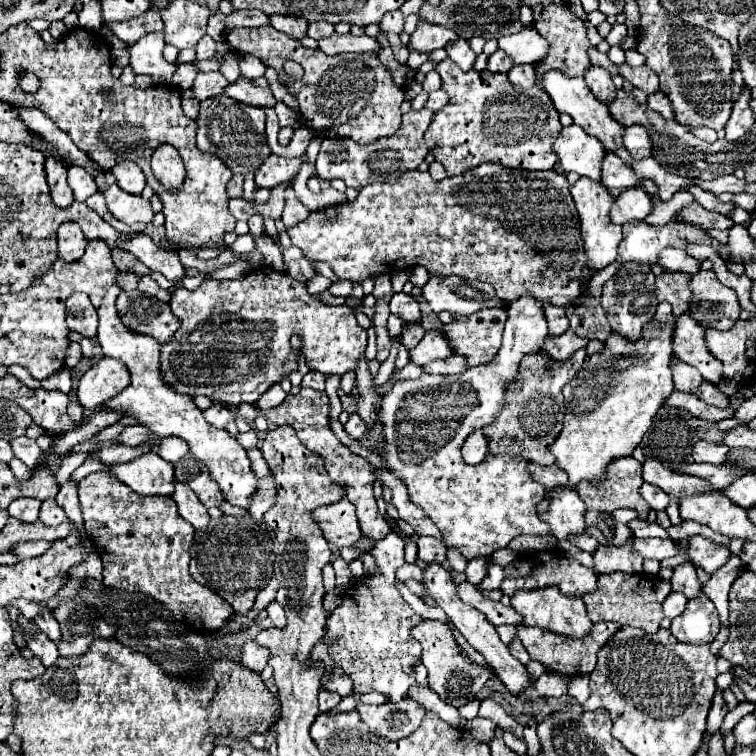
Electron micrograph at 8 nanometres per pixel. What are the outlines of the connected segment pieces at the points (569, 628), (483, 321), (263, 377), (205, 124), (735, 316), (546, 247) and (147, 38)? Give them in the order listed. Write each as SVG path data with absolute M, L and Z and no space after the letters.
M558 587L518 591L512 597L512 607L524 617L524 625L528 625L528 627L550 629L550 631L554 631L558 635L566 635L566 637L584 637L592 629L592 621L586 615L586 605L582 603L582 599L566 595Z
M496 305L490 309L480 309L472 315L466 315L466 317L464 315L452 315L452 323L444 325L440 331L446 335L454 353L466 357L466 369L468 369L468 367L488 365L498 355L498 349L502 345L502 331L504 331L506 319L508 319L506 305Z
M272 267L254 269L236 281L202 281L196 291L178 287L172 293L170 309L180 321L180 327L174 337L162 345L162 377L174 391L186 393L190 397L206 395L212 399L212 403L256 403L264 391L268 391L274 383L280 383L282 377L296 371L298 355L290 345L290 337L294 333L302 337L300 351L306 359L306 365L324 375L344 375L348 371L356 371L358 361L362 359L362 353L368 345L366 329L356 323L350 303L342 307L330 307L322 303L320 295L310 295L306 291L306 283L296 281L284 271L276 271Z
M220 95L218 99L206 99L200 103L196 143L198 149L202 149L204 153L218 155L232 169L232 173L254 173L270 155L264 135L264 109L246 107L244 103L236 103L228 95Z
M712 269L692 275L690 289L694 293L690 317L700 325L728 331L740 319L740 305L734 289L722 285Z
M480 163L478 167L458 175L458 177L446 177L442 181L434 181L430 173L422 173L418 169L404 171L396 181L392 183L370 183L360 189L360 195L356 201L346 201L342 205L332 205L320 211L312 211L308 219L288 229L288 235L292 243L306 255L310 261L324 261L332 267L338 279L350 279L350 281L362 281L366 277L382 275L382 273L396 273L402 269L410 269L414 265L424 265L428 271L434 271L436 275L462 275L464 279L480 279L494 287L496 295L512 303L520 295L534 295L538 301L548 301L554 305L568 305L580 295L582 279L586 279L586 259L582 259L582 235L578 235L578 213L574 211L574 201L570 197L570 183L568 179L558 171L526 171L526 169L508 169L500 163Z
M148 33L130 47L130 67L138 75L148 75L156 85L168 85L176 67L162 57L164 33Z

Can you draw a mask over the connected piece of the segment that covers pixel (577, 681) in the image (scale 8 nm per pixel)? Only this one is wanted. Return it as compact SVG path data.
M589 674L572 677L572 679L568 681L568 695L573 697L580 705L583 705L590 695L589 683Z

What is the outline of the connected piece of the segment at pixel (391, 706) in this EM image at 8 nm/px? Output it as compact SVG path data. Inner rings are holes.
M398 701L398 703L384 703L384 705L366 705L356 703L356 711L360 719L374 731L376 735L398 741L410 735L424 717L424 707L416 701Z

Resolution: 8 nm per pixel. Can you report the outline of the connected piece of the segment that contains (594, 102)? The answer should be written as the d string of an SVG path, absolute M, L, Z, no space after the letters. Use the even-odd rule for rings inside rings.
M552 69L552 71L546 71L546 73L544 73L542 81L544 81L544 89L546 89L548 95L552 97L554 107L556 107L560 113L568 113L568 115L574 119L574 123L578 123L586 133L590 133L590 135L594 135L596 139L600 139L602 145L604 145L608 151L616 153L626 165L630 165L632 157L626 155L626 149L622 147L622 131L624 131L624 127L610 117L608 107L606 107L604 103L598 103L598 99L592 95L590 87L586 87L586 83L584 83L582 77L568 77L568 75L564 75L562 71L554 71L554 69Z

